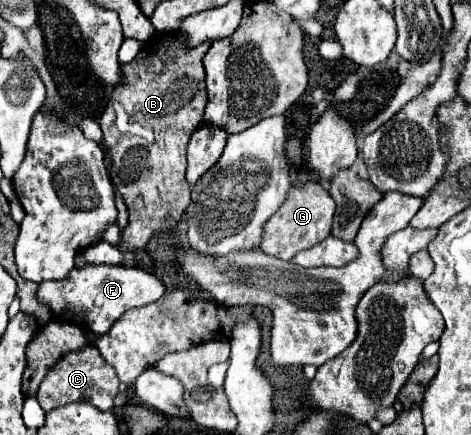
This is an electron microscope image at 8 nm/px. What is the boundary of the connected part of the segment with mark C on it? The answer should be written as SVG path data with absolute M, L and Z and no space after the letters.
M88 346L84 350L74 350L64 354L52 366L52 370L48 370L38 388L38 402L46 412L72 402L90 402L100 410L110 410L118 394L118 384L120 382L116 378L116 372L104 362L104 358L94 346Z

